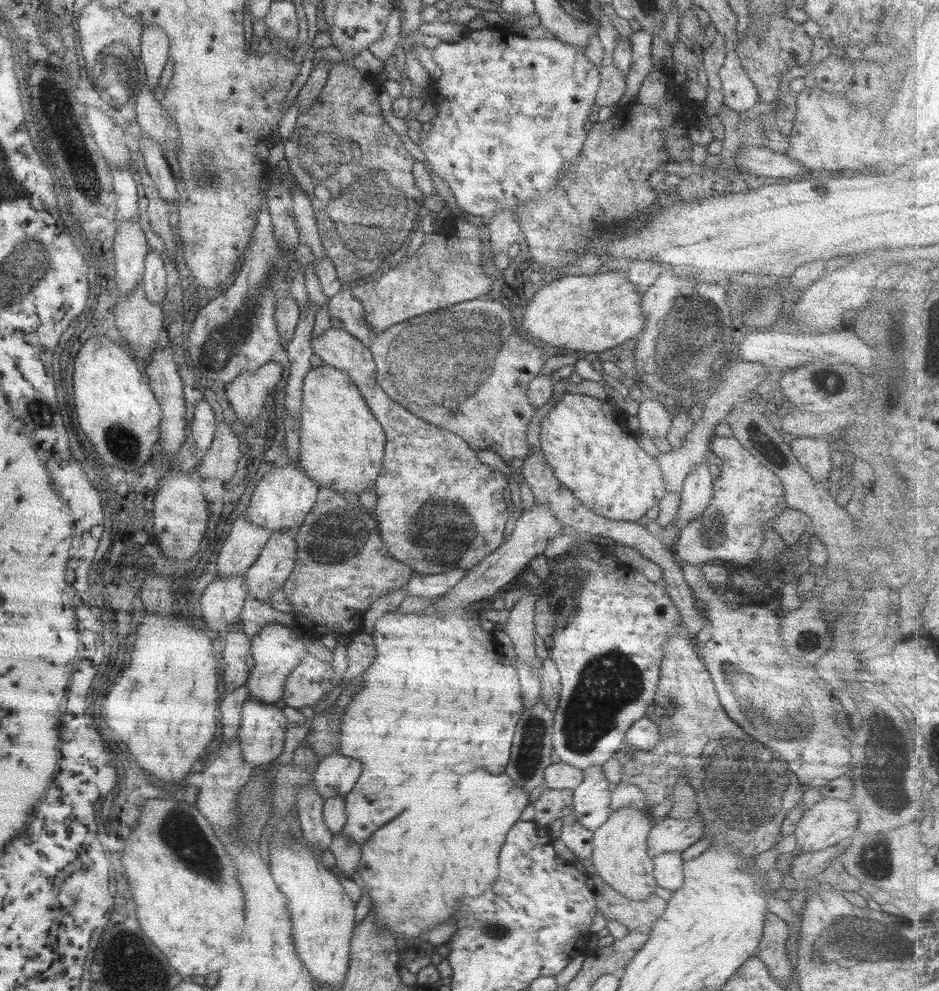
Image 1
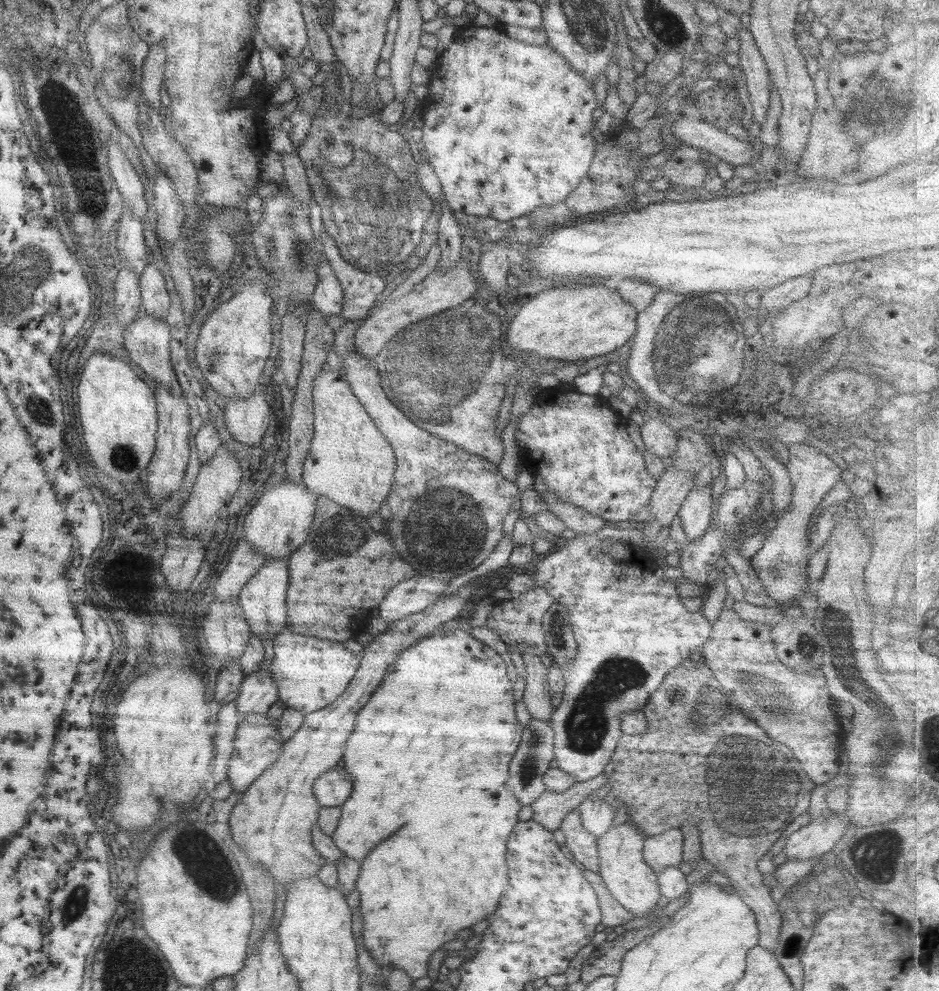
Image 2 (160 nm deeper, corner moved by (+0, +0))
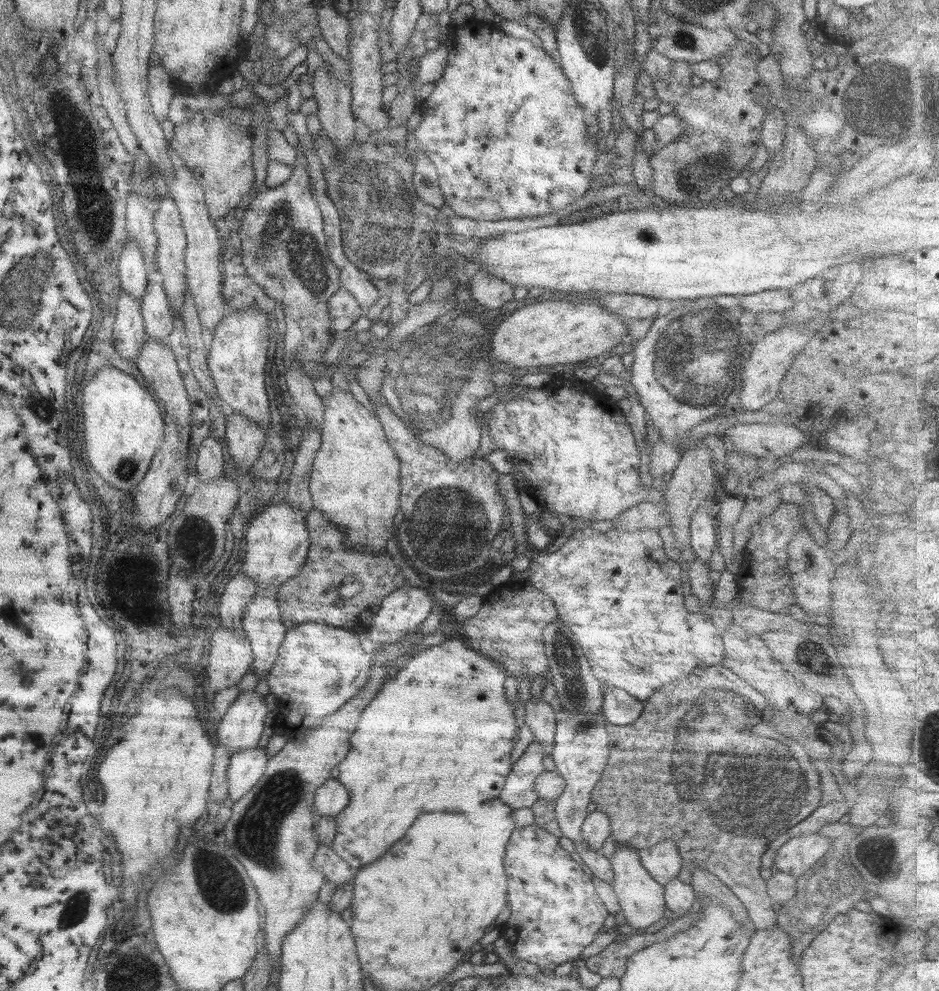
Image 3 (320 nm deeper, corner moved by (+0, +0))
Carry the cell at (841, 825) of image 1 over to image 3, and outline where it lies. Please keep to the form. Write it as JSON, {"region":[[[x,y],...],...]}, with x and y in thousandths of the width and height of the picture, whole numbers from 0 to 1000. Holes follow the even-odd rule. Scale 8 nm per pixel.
{"region":[[[870,841],[851,842],[841,845],[824,859],[823,874],[830,880],[848,886],[857,883],[862,876],[881,860],[883,849]]]}

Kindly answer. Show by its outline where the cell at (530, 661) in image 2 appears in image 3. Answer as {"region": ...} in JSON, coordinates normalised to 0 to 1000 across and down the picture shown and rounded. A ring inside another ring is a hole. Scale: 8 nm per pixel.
{"region":[[[565,704],[559,709],[558,716],[558,732],[563,736],[567,747],[577,751],[578,761],[585,763],[590,752],[589,742],[593,719],[581,708]]]}

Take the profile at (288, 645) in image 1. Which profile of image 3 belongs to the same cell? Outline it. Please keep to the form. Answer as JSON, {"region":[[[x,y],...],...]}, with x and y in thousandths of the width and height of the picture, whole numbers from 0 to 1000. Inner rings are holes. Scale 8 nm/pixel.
{"region":[[[272,697],[255,698],[229,734],[229,747],[244,762],[272,755],[280,735],[284,712]]]}

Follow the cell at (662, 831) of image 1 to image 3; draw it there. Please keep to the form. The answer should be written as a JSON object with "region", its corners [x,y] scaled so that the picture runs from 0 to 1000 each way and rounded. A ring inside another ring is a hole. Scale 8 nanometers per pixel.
{"region":[[[716,849],[702,850],[693,856],[677,859],[683,874],[705,895],[719,886],[726,875],[725,862]]]}

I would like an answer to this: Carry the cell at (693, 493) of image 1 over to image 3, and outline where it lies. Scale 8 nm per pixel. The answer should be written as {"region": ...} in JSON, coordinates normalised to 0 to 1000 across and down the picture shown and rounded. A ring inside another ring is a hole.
{"region":[[[745,509],[734,526],[735,553],[741,564],[753,569],[763,550],[763,528],[754,510]]]}

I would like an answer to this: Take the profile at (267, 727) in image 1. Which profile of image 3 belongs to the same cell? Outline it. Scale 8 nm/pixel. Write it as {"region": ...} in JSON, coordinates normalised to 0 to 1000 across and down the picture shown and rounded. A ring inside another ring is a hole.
{"region":[[[276,754],[253,757],[244,763],[241,776],[242,803],[246,809],[259,804],[280,782],[285,764]]]}

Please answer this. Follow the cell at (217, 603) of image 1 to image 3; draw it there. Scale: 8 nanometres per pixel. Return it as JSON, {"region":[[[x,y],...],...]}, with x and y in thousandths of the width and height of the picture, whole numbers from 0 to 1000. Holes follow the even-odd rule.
{"region":[[[236,632],[225,641],[220,660],[220,688],[229,698],[251,692],[266,674],[268,658],[258,635],[242,636]]]}

